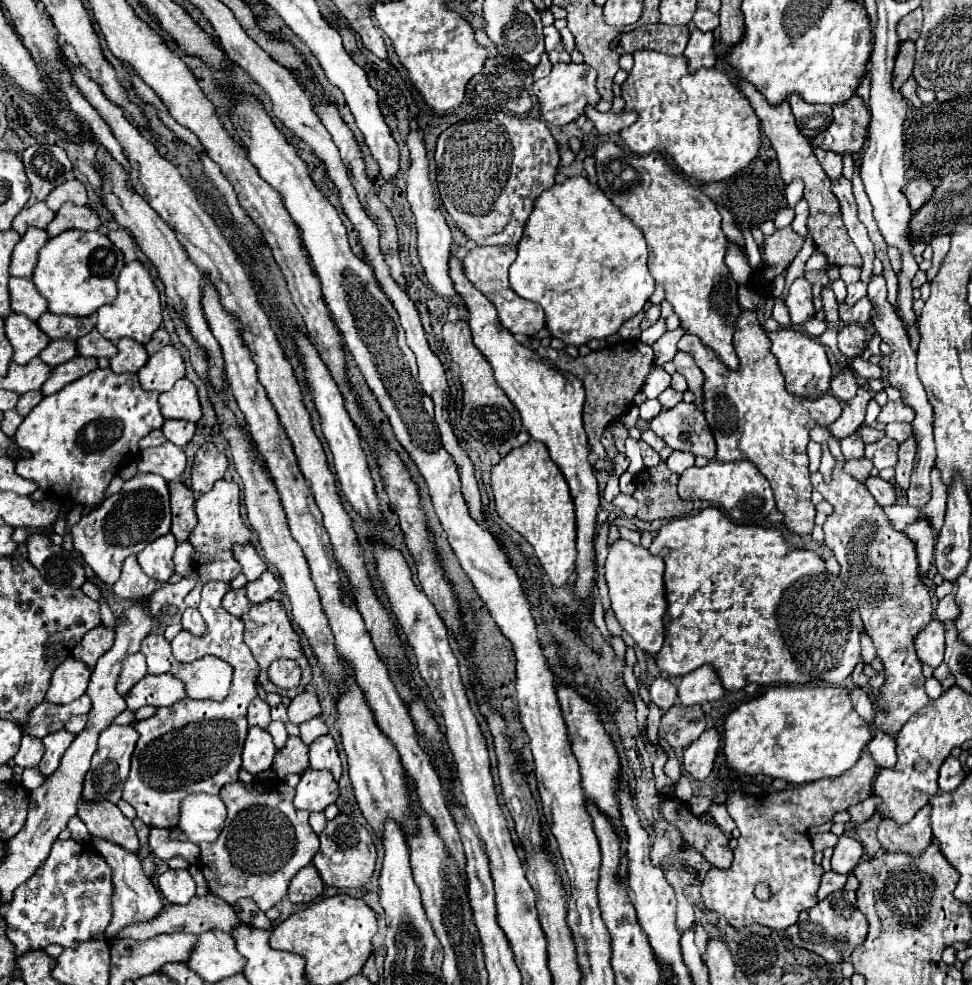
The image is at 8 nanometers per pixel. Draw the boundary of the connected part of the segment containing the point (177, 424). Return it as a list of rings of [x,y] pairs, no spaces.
[[[166,419],[162,425],[162,433],[168,441],[172,441],[178,447],[186,447],[186,443],[192,439],[196,425],[190,421],[170,421]]]

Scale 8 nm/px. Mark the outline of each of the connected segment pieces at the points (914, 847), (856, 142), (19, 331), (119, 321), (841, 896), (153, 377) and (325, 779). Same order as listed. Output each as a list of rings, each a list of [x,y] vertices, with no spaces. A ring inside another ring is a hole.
[[[930,807],[920,809],[908,825],[896,825],[888,819],[882,819],[878,825],[878,841],[884,851],[902,851],[912,857],[920,857],[932,843]]]
[[[850,97],[832,107],[834,119],[830,127],[812,139],[814,147],[834,151],[838,155],[854,155],[866,143],[866,125],[870,115],[860,97]]]
[[[10,313],[4,321],[6,337],[14,349],[12,361],[18,365],[26,365],[30,359],[34,359],[48,343],[48,335],[38,329],[38,325],[20,313]]]
[[[140,261],[124,265],[122,273],[118,275],[118,297],[110,305],[98,309],[98,323],[96,323],[98,331],[112,343],[120,341],[122,337],[130,337],[138,343],[148,343],[152,333],[160,327],[160,323],[162,323],[160,293],[158,287],[154,285],[150,271]]]
[[[838,891],[830,893],[830,897],[818,901],[812,909],[800,913],[798,923],[786,929],[786,935],[792,939],[796,947],[804,947],[812,953],[818,953],[830,963],[848,961],[852,951],[866,939],[866,917],[856,907],[854,891]]]
[[[166,345],[154,355],[150,355],[146,365],[138,371],[140,385],[146,391],[158,391],[158,393],[172,389],[174,383],[182,377],[184,377],[184,361],[180,351],[172,345]]]
[[[306,769],[296,787],[294,805],[306,811],[324,811],[326,805],[336,803],[338,799],[338,783],[332,773]]]

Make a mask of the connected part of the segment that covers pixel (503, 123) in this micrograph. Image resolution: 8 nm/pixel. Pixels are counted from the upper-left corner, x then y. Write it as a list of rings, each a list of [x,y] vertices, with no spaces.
[[[490,113],[468,117],[456,125],[450,125],[440,137],[436,145],[436,183],[438,195],[458,229],[476,245],[510,245],[516,247],[522,239],[524,225],[528,215],[532,213],[534,201],[542,191],[554,187],[554,177],[558,171],[560,155],[558,145],[550,133],[550,129],[540,119],[506,115],[506,113]]]

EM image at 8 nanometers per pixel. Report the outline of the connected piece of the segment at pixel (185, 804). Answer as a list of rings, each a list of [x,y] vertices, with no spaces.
[[[190,793],[180,805],[178,829],[186,833],[188,841],[214,841],[224,825],[226,805],[218,795]]]

